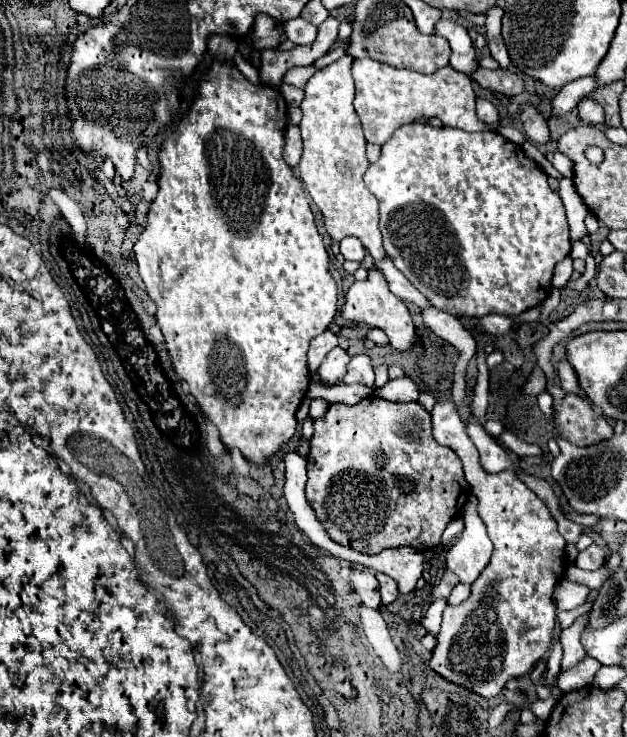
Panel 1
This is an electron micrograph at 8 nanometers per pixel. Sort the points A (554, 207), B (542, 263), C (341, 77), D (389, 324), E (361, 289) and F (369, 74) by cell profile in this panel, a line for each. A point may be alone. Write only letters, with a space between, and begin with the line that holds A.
A B
C
D E
F

